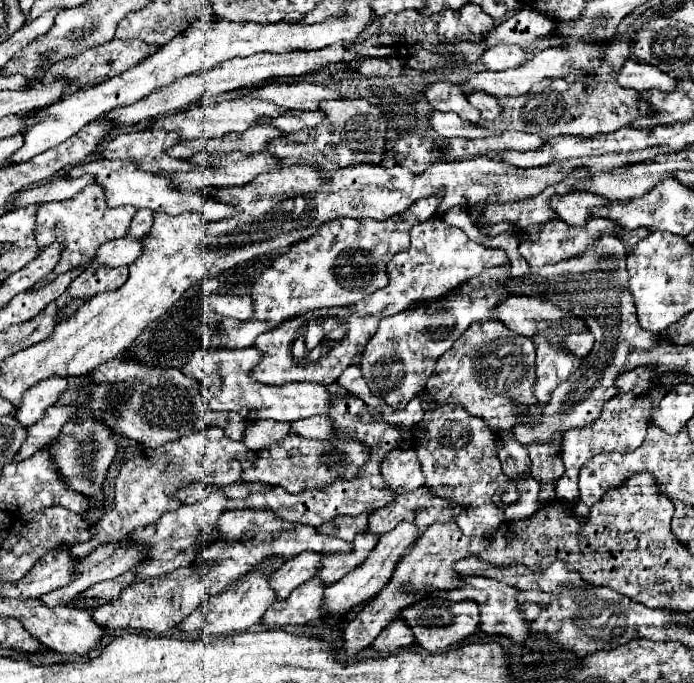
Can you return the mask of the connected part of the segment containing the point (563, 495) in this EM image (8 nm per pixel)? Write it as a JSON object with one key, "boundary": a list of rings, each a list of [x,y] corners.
{"boundary":[[[659,383],[659,385],[653,385],[645,395],[623,393],[623,395],[611,397],[609,401],[605,401],[601,415],[591,425],[585,425],[579,429],[569,429],[569,433],[565,433],[565,441],[561,445],[561,459],[565,465],[565,473],[563,473],[561,481],[557,481],[557,485],[555,485],[557,499],[569,501],[569,503],[577,501],[577,497],[579,497],[577,475],[579,475],[581,467],[587,463],[587,459],[591,459],[599,453],[611,453],[611,451],[631,453],[633,449],[637,449],[641,445],[641,441],[645,439],[649,419],[651,419],[653,411],[657,409],[665,391],[667,391],[667,385]]]}

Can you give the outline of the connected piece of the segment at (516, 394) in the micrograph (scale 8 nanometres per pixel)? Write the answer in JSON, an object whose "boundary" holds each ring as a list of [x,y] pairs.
{"boundary":[[[483,321],[483,323],[473,323],[455,343],[453,347],[443,353],[443,357],[437,361],[433,375],[427,381],[425,391],[435,397],[435,403],[431,403],[427,409],[435,409],[437,405],[461,405],[469,415],[481,417],[487,421],[487,425],[493,429],[493,433],[509,431],[513,425],[521,423],[517,421],[517,405],[529,405],[533,401],[533,381],[535,381],[535,345],[531,339],[519,335],[519,379],[479,379],[479,375],[491,377],[491,373],[501,371],[503,365],[501,361],[509,359],[509,365],[513,363],[515,367],[515,357],[513,357],[513,333],[501,323],[501,321]]]}

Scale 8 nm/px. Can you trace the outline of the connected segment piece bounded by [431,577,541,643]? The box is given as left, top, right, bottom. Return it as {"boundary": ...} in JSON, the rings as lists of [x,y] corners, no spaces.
{"boundary":[[[467,577],[465,585],[461,589],[453,589],[453,591],[449,591],[449,595],[447,595],[447,591],[431,591],[431,595],[439,595],[449,601],[463,601],[463,599],[477,601],[479,611],[481,611],[481,629],[487,635],[507,635],[515,643],[525,641],[525,637],[529,633],[529,625],[541,613],[541,605],[525,603],[523,607],[519,607],[519,599],[517,599],[519,589],[517,587],[501,583],[497,579],[489,579],[489,577]]]}

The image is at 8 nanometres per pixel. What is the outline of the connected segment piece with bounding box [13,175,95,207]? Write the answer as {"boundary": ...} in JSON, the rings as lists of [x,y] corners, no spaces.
{"boundary":[[[57,175],[57,177],[53,177],[53,181],[45,181],[41,185],[25,189],[15,199],[13,207],[25,207],[25,205],[31,205],[31,203],[43,205],[43,203],[51,203],[51,201],[67,201],[91,183],[95,183],[95,179],[91,175],[83,175],[83,177],[77,177],[77,179]]]}

